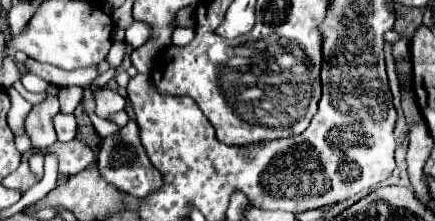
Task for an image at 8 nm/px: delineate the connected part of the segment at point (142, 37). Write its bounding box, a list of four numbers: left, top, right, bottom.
[125,21,149,49]

